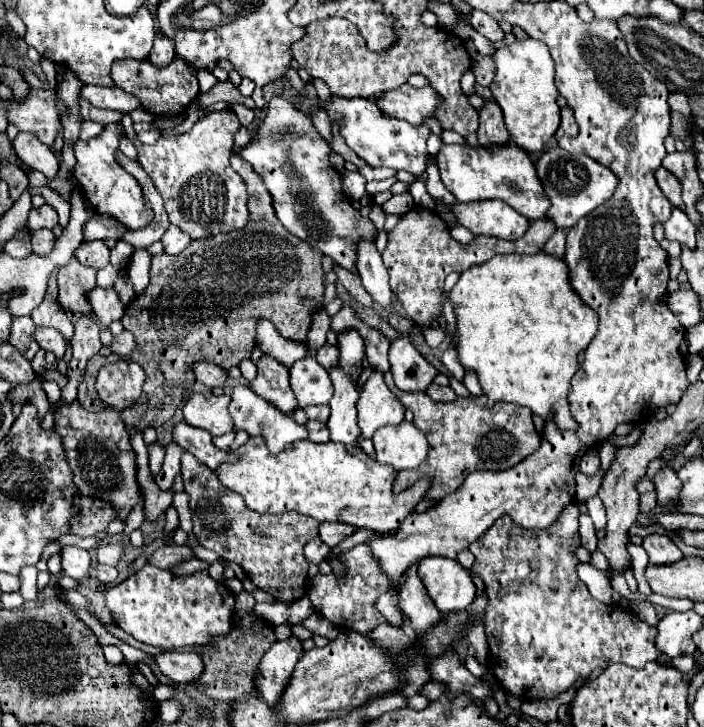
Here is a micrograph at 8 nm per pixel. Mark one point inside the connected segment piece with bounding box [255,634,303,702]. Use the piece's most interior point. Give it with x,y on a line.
277,664

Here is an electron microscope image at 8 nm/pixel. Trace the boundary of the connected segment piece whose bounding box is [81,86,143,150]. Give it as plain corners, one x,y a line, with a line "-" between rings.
83,86
81,90
81,96
87,98
87,102
91,102
93,106
97,108
105,108
105,110
115,110
115,112
121,112
123,118
121,118
121,124
125,128
126,136
133,142
137,150
140,150
143,143
136,137
136,132
133,128
133,121
131,119
131,112
141,108
139,100
133,96
133,94
127,94
123,90
119,90
117,86
115,88
99,88
99,86

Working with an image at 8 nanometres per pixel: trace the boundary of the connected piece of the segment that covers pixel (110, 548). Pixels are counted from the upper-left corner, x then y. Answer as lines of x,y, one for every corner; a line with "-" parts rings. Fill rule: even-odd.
101,544
97,548
97,562
99,564
109,564
109,566
117,566
119,558
121,558
121,544

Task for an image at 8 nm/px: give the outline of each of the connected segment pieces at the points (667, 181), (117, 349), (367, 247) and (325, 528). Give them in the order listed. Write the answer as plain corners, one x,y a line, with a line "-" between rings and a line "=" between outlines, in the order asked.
663,166
657,168
655,172
655,178
657,178
657,184
661,188
661,192
669,198
669,202
677,208
683,210
683,200
681,200
681,188
679,188
679,180
675,176
671,176
671,172
667,172
=
123,330
119,336
113,336
109,348
111,348
111,352
115,352
115,354
119,354
119,356
127,356
127,354
131,354
131,352
135,350
133,334
127,332
127,330
=
359,240
357,244
357,272
363,280
363,286
367,288
367,292
373,296
377,304
383,306
393,304
393,292
389,288
387,268
375,244
369,240
=
327,522
327,524
319,526
319,538
331,548
337,546
347,536
351,536
353,532
355,532
353,526
347,526
347,524
341,524
341,522

